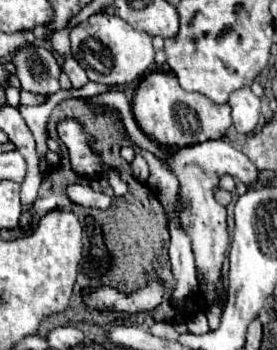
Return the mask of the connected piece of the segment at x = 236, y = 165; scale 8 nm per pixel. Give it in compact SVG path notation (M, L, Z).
M227 138L207 140L207 142L199 142L195 146L171 148L167 152L167 160L163 160L163 166L169 172L173 172L179 180L177 202L181 206L181 212L179 212L181 226L183 226L183 230L187 230L191 234L191 248L195 254L201 300L207 306L211 306L217 302L217 282L221 280L221 266L223 266L223 260L227 256L227 246L229 246L227 228L219 228L219 212L211 210L211 190L217 190L219 178L225 174L231 174L245 184L251 184L253 180L257 180L257 168Z

